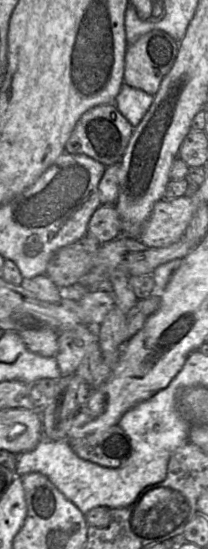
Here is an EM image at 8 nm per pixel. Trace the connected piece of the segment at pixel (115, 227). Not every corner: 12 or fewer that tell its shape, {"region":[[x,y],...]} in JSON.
{"region":[[101,204],[87,234],[101,244],[121,236],[114,204]]}

